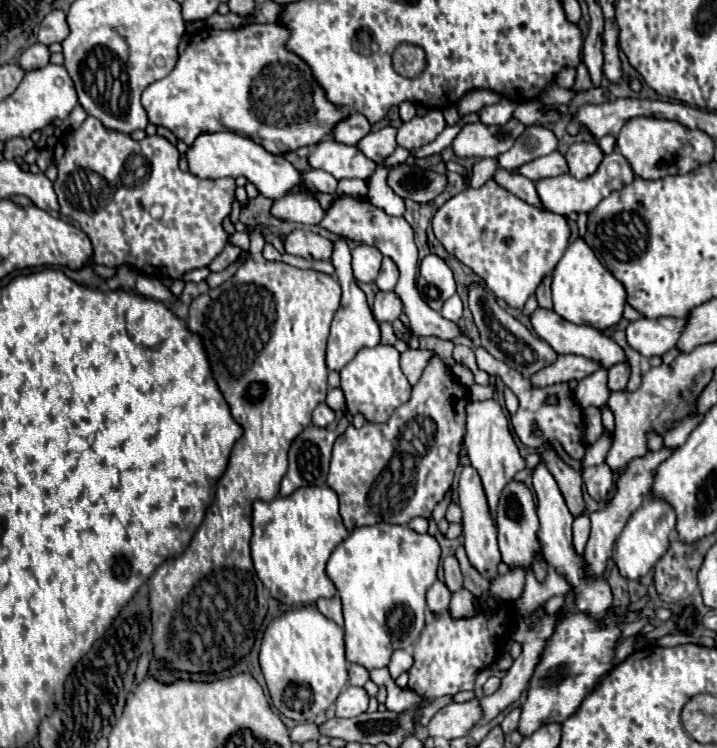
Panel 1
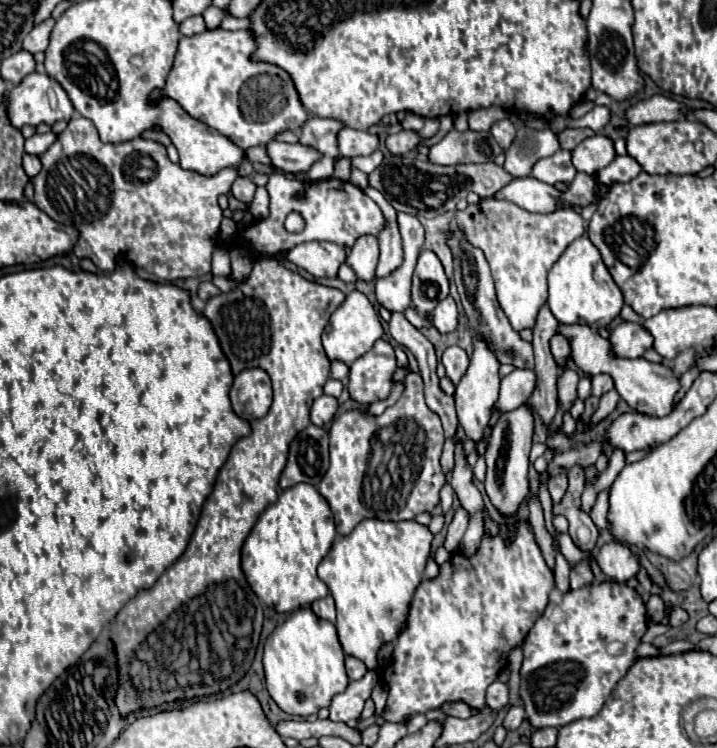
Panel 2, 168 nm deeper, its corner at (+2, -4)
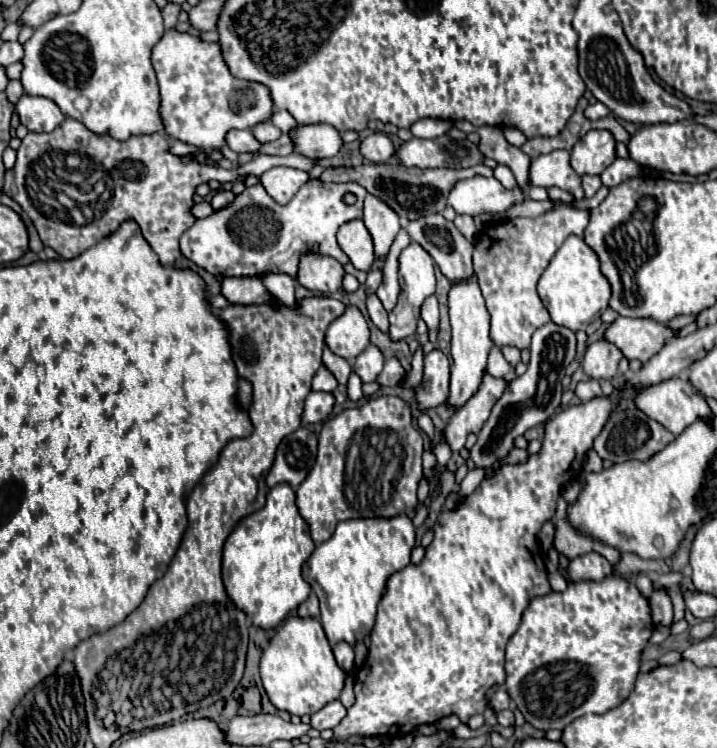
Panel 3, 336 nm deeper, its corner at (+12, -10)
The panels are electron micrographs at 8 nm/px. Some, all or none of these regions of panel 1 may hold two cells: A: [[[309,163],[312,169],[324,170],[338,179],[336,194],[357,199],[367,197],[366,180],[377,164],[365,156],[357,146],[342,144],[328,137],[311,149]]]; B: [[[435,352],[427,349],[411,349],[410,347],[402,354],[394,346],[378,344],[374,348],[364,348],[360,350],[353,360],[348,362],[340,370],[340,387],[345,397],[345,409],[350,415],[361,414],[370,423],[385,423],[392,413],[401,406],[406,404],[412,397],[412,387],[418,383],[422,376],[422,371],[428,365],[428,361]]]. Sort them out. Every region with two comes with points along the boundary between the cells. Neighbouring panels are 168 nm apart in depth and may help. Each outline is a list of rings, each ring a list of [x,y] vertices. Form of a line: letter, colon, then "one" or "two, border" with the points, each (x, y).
A: two, border (338, 181), (343, 178), (361, 178), (365, 181)
B: two, border (401, 354), (399, 356), (400, 370), (412, 385)

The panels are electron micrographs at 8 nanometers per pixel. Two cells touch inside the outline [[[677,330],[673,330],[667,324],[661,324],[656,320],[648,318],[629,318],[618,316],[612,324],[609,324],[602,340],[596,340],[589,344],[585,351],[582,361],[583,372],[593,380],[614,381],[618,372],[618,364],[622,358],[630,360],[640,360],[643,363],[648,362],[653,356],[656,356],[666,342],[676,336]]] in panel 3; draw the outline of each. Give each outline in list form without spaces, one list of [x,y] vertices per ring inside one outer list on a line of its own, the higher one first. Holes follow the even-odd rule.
[[[619,315],[609,324],[603,338],[618,346],[629,361],[636,359],[645,363],[656,356],[676,332],[656,320]]]
[[[602,338],[589,344],[585,353],[581,367],[588,378],[598,381],[618,378],[618,364],[625,358],[618,346]]]

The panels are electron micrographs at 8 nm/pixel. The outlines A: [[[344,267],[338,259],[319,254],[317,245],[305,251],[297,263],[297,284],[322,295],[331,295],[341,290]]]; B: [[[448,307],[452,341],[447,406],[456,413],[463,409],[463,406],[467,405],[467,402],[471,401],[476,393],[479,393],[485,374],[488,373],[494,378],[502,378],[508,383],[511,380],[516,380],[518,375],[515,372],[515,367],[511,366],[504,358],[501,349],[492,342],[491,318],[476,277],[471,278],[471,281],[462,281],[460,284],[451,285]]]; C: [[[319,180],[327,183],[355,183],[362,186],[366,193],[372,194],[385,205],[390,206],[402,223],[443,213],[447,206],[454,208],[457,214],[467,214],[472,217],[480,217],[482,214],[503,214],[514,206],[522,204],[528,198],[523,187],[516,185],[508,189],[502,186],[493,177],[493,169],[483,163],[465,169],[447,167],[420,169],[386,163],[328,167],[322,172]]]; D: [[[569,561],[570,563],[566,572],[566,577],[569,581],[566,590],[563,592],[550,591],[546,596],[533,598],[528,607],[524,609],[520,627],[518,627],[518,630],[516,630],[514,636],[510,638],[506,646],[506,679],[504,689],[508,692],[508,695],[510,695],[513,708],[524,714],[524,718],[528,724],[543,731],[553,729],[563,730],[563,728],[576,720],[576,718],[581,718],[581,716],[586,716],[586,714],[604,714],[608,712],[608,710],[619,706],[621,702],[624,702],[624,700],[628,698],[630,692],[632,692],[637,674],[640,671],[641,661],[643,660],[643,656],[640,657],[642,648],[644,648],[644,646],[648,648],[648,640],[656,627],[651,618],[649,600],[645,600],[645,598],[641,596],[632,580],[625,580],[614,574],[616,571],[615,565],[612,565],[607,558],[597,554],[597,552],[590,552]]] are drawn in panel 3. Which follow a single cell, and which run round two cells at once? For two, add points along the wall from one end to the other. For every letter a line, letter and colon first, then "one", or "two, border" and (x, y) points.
A: one
B: two, border (494, 345), (487, 355), (487, 372)
C: two, border (492, 177), (476, 175), (460, 180), (447, 196), (446, 203), (448, 205)
D: two, border (613, 574), (607, 575), (601, 580), (569, 581)

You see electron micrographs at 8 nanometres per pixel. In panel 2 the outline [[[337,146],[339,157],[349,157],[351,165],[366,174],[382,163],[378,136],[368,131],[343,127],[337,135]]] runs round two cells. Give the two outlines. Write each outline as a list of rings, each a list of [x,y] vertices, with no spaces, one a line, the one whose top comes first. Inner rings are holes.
[[[343,127],[337,135],[339,157],[365,157],[379,148],[378,136],[368,131]]]
[[[374,150],[372,154],[366,155],[365,157],[349,157],[351,165],[355,166],[360,171],[370,174],[376,169],[380,163],[382,163],[383,155],[380,150]]]

